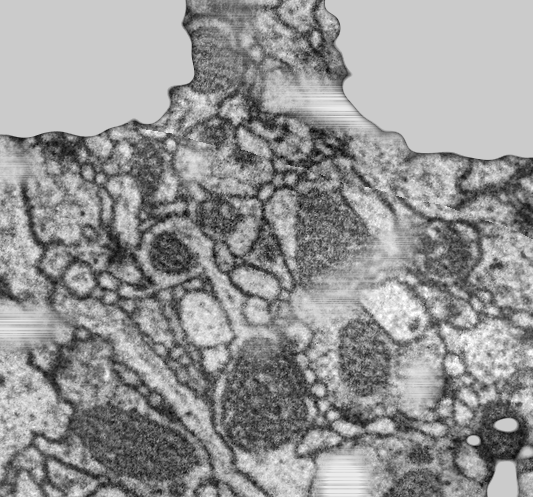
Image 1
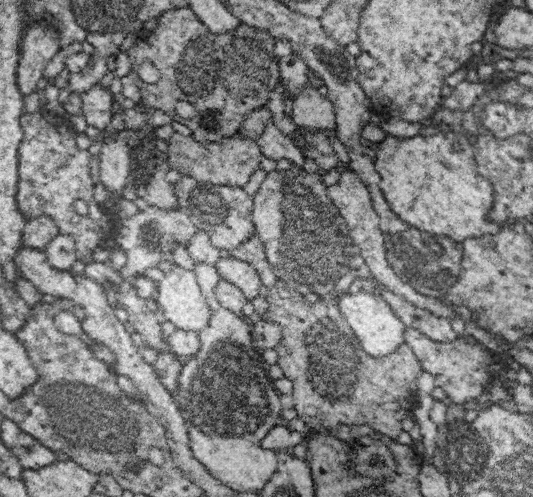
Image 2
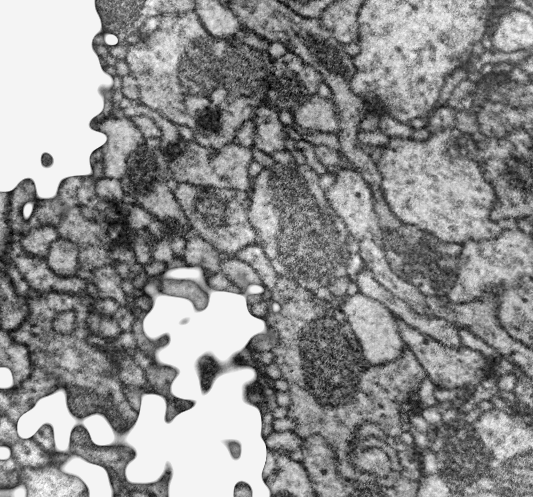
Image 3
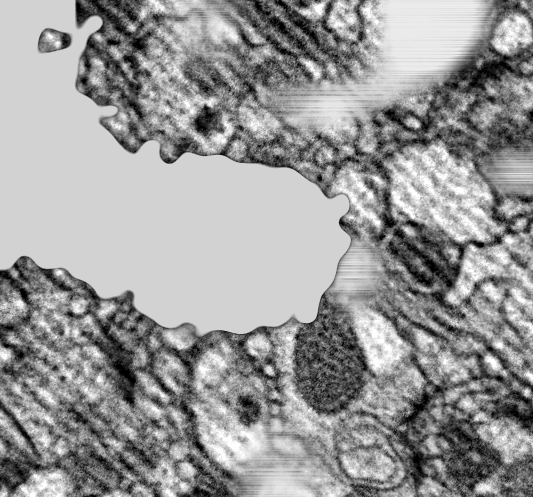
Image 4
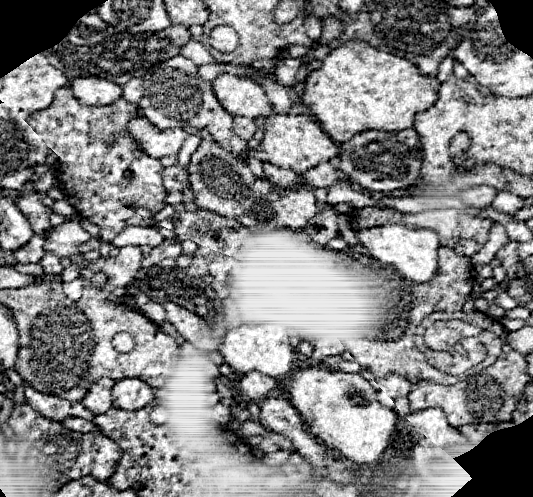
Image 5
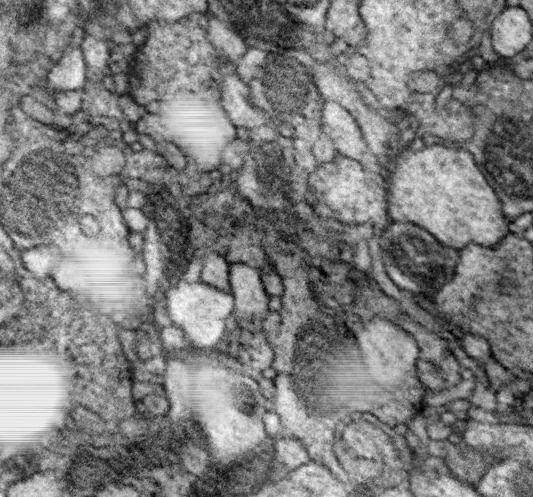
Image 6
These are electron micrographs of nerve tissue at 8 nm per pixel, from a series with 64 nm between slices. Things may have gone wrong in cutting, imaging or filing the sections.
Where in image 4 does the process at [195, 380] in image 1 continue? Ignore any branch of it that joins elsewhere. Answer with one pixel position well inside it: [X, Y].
[143, 383]

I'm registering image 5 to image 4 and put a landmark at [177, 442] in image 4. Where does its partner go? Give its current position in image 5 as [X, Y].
[319, 467]

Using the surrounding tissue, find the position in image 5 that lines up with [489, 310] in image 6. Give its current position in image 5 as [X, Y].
[471, 158]

